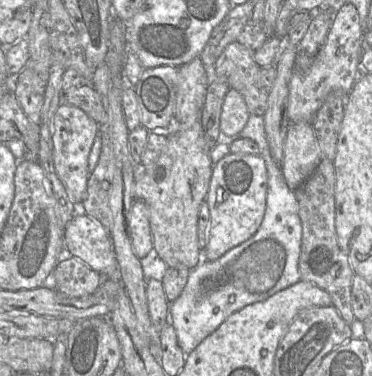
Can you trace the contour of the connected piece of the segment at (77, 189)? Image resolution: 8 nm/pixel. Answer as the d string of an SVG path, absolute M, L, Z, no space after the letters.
M62 102L53 119L53 161L56 174L72 202L83 202L89 179L88 157L99 134L99 124L82 109Z

